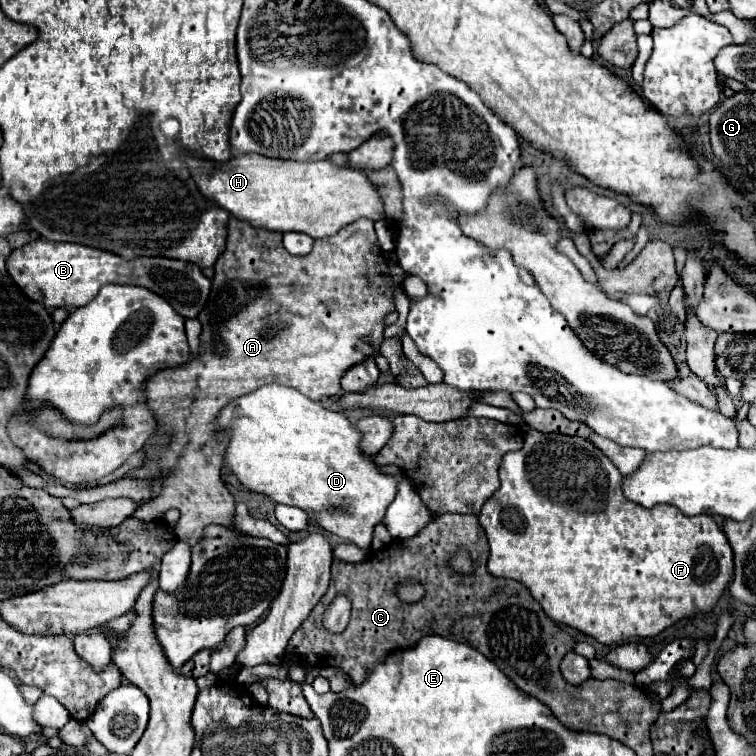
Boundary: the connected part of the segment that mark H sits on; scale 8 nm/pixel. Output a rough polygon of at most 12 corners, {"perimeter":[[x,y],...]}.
{"perimeter":[[189,156],[203,196],[257,228],[333,236],[385,218],[329,160]]}

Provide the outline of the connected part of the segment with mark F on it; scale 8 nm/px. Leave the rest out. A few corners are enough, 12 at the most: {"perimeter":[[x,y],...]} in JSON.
{"perimeter":[[531,428],[479,522],[489,572],[619,644],[709,614],[733,550]]}

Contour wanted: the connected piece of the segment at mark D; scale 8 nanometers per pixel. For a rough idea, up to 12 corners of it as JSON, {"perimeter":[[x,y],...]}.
{"perimeter":[[267,384],[233,400],[245,488],[371,546],[397,492],[343,412]]}

